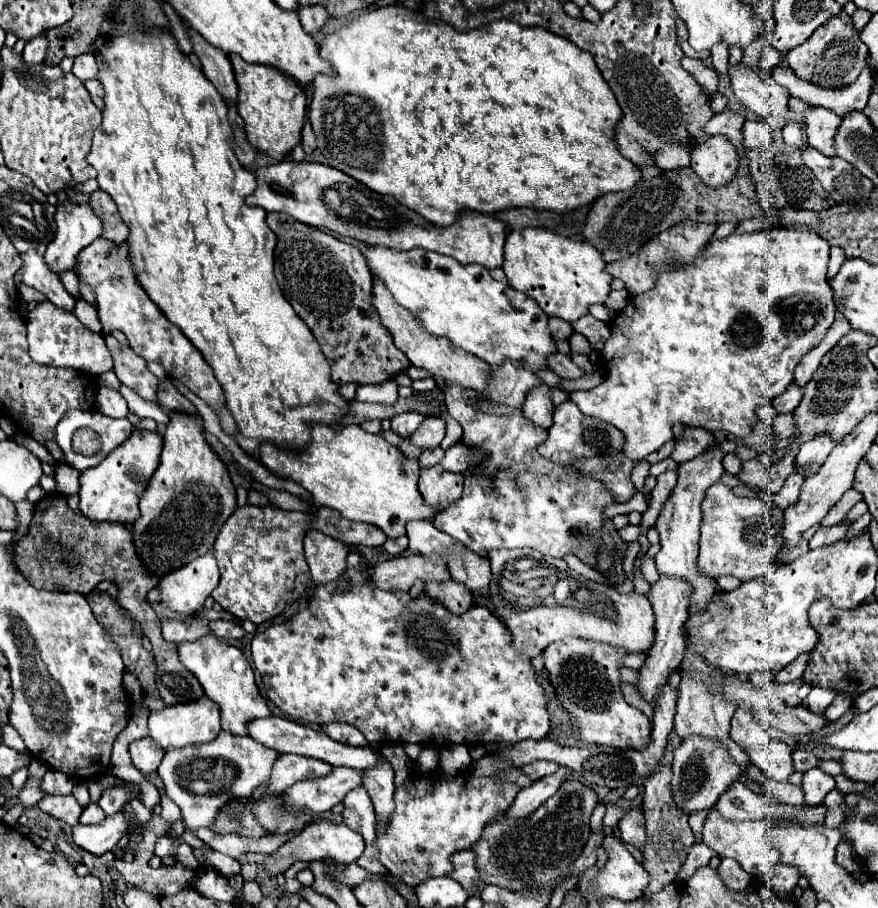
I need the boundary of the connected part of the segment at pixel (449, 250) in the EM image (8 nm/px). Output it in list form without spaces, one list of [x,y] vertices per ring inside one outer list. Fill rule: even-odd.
[[[285,159],[277,165],[257,169],[255,175],[257,189],[251,197],[247,197],[247,203],[263,207],[267,213],[287,213],[305,225],[329,229],[339,235],[353,237],[369,245],[383,245],[395,251],[423,247],[427,251],[453,257],[461,265],[479,263],[487,269],[497,269],[505,261],[505,225],[491,215],[465,211],[451,227],[437,227],[407,207],[401,207],[401,203],[397,203],[393,197],[379,195],[357,183],[353,177],[321,163],[297,163]],[[329,189],[337,193],[339,203],[335,207],[325,203],[325,193]]]

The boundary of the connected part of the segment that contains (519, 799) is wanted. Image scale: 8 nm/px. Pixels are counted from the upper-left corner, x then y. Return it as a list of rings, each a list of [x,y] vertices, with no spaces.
[[[561,767],[557,773],[549,775],[547,779],[539,779],[533,785],[521,789],[517,793],[513,805],[507,809],[507,817],[509,819],[525,819],[525,817],[529,817],[533,811],[537,811],[537,807],[541,807],[549,797],[555,795],[555,791],[567,779],[567,775],[569,775],[569,769]]]

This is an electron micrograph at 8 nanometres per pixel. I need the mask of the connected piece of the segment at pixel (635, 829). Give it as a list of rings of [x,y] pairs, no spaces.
[[[629,811],[621,821],[621,839],[637,849],[641,849],[641,843],[645,843],[645,819],[639,811]]]

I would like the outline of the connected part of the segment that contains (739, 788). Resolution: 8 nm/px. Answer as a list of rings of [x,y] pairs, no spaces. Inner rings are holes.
[[[743,781],[733,783],[715,803],[715,809],[725,817],[725,819],[733,819],[733,821],[745,821],[745,819],[765,819],[765,821],[773,821],[773,823],[781,823],[781,825],[799,825],[799,827],[815,827],[815,825],[825,825],[825,815],[827,815],[827,807],[825,805],[817,805],[817,807],[795,807],[789,803],[781,803],[779,799],[775,799],[773,795],[757,795],[753,793]]]

